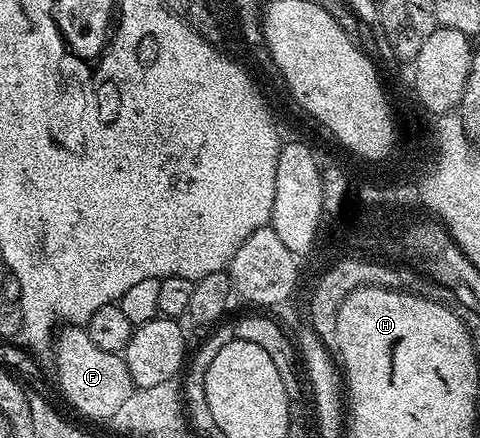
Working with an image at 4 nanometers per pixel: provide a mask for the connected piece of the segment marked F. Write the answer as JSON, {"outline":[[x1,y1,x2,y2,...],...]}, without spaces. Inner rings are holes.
{"outline":[[69,325,60,330,53,347,54,370,66,399,81,413,99,421,106,421,109,413,117,411,136,390,134,379,126,365,125,358,116,351,99,349,89,337,88,330]]}

